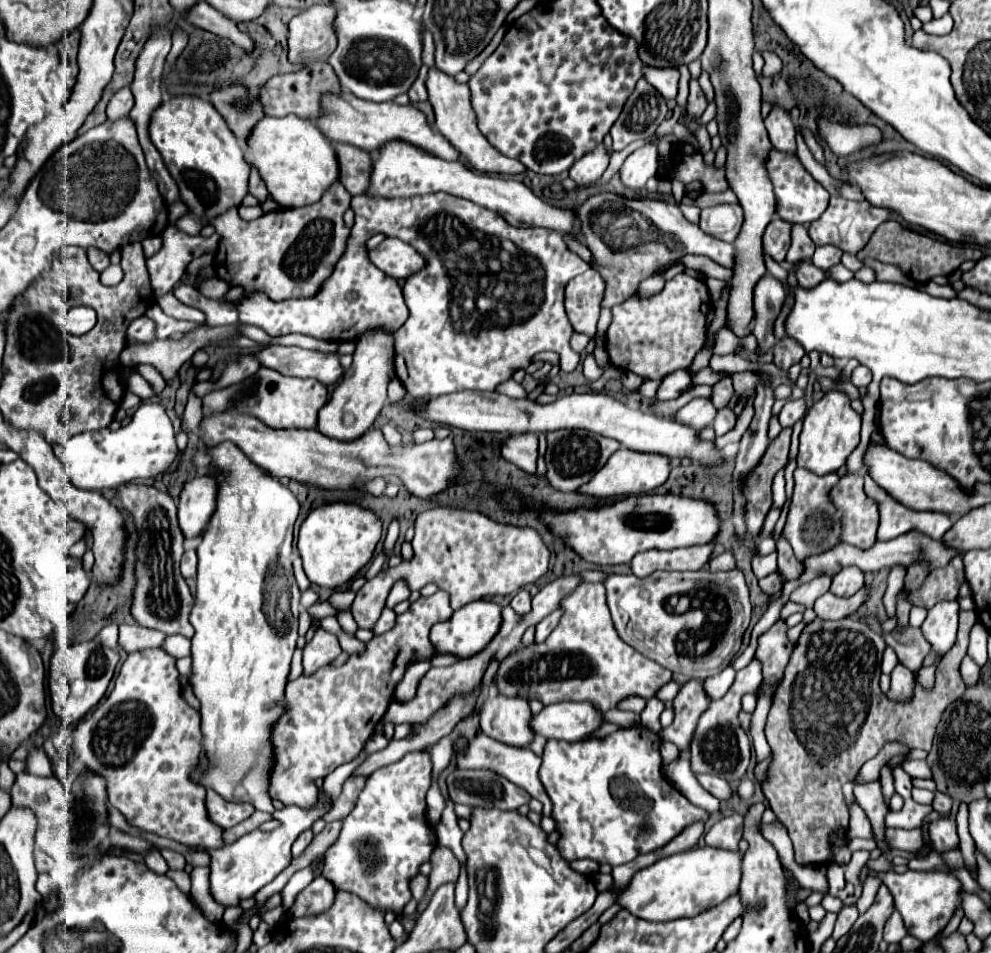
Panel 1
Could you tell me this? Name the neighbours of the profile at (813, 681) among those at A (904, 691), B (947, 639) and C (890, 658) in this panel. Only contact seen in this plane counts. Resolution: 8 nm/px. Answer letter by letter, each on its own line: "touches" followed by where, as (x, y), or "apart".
A: touches (910, 693)
B: touches (956, 635)
C: touches (881, 660)

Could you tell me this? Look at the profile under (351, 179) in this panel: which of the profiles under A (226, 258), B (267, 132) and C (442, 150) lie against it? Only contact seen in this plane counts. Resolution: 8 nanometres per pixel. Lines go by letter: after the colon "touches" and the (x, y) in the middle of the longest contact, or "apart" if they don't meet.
A: touches (346, 189)
B: touches (337, 161)
C: touches (354, 146)

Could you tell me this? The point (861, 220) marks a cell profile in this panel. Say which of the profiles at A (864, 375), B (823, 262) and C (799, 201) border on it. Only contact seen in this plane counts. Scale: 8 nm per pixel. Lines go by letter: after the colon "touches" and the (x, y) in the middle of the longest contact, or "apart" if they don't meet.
A: apart
B: touches (832, 244)
C: touches (823, 212)

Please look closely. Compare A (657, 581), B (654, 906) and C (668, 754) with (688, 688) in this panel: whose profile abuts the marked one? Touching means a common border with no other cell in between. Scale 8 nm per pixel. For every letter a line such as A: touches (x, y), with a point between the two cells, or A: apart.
A: touches (695, 678)
B: apart
C: touches (674, 744)

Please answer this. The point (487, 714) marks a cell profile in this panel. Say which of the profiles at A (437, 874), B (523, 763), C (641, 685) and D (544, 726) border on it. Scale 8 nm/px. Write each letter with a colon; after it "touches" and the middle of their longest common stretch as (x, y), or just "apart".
A: apart
B: touches (505, 743)
C: touches (511, 696)
D: touches (530, 724)

